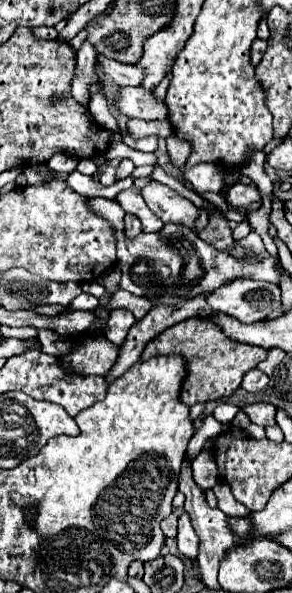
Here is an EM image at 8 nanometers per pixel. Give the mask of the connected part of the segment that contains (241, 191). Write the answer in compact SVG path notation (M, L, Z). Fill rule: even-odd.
M236 182L226 194L228 206L234 206L234 208L244 208L244 206L250 206L250 204L254 204L258 200L260 200L260 192L258 192L258 188L254 184Z

